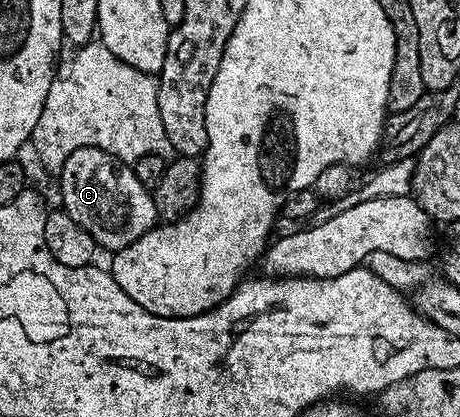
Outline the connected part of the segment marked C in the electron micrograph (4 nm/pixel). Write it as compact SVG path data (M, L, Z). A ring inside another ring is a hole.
M81 147L65 159L62 169L57 174L59 193L63 196L61 208L89 235L93 235L100 250L118 251L129 247L141 235L145 235L157 224L152 190L147 189L137 179L130 164L118 161L113 155L93 147Z

